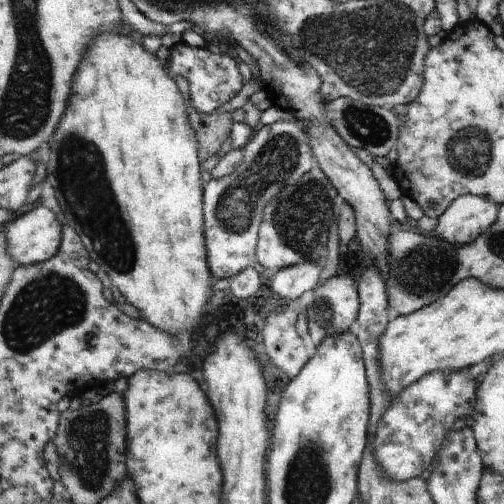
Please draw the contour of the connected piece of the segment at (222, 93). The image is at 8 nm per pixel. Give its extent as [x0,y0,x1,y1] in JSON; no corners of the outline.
[167,42,243,113]

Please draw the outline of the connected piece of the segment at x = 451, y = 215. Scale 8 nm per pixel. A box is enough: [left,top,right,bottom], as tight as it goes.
[431,195,499,245]

